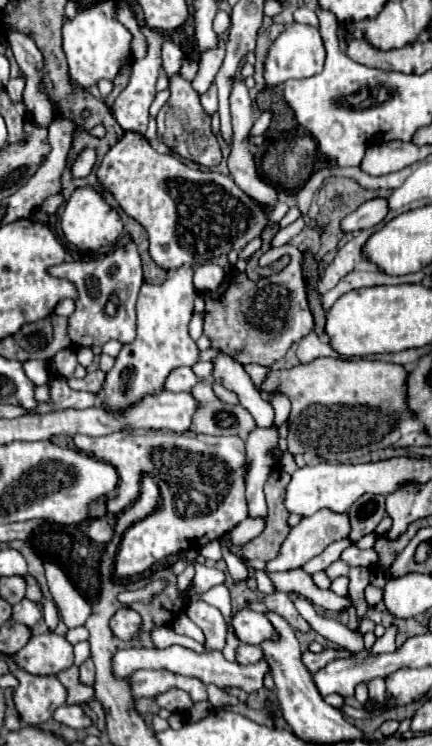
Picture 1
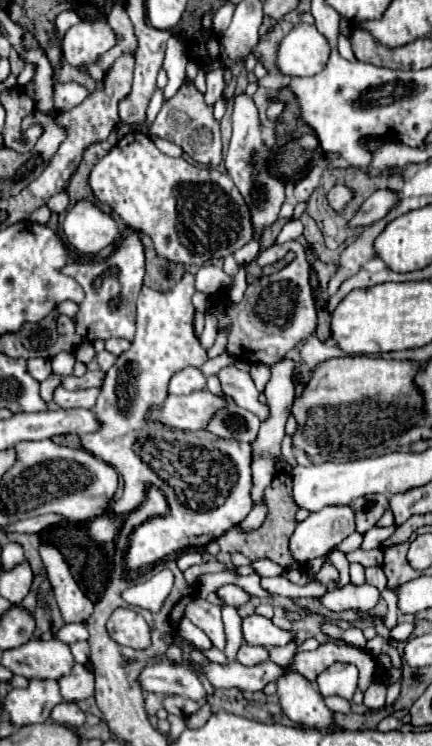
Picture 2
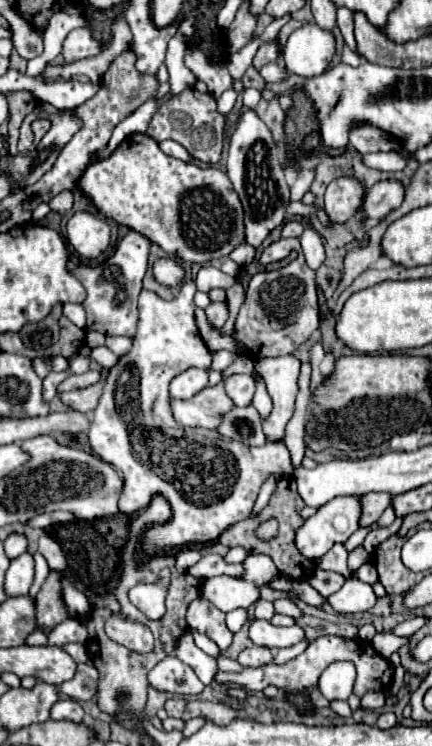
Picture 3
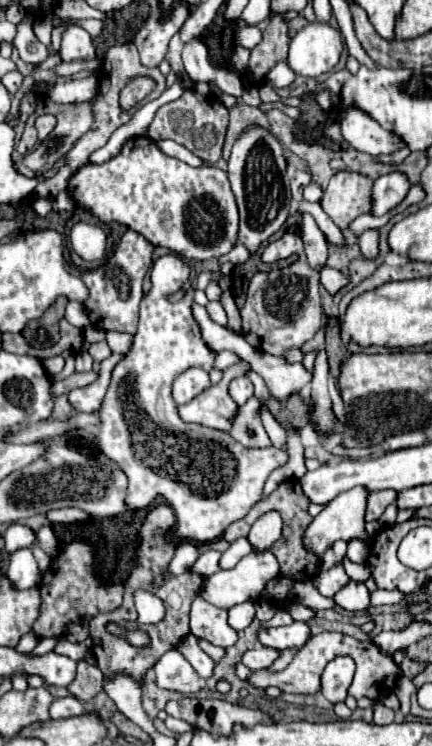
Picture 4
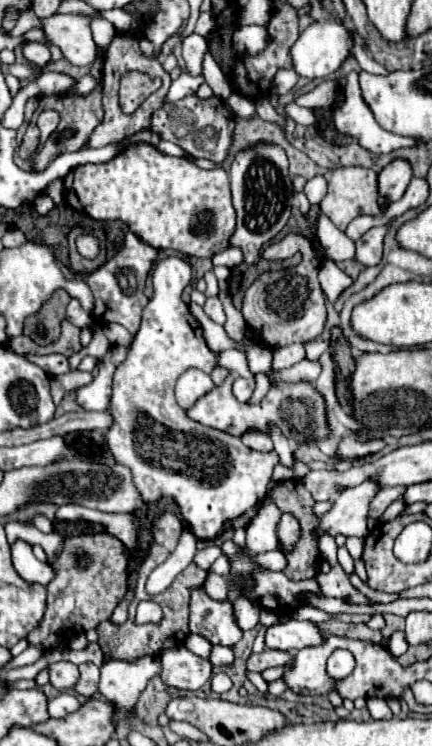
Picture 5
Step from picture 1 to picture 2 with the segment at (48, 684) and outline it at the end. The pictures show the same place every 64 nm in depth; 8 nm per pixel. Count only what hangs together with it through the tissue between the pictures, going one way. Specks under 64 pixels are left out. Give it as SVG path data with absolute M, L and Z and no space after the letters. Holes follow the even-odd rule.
M30 680L28 688L24 688L24 690L14 688L8 692L8 696L2 702L2 710L8 714L10 724L20 728L20 726L36 724L36 722L48 722L52 708L60 702L62 702L62 696L60 696L56 680Z

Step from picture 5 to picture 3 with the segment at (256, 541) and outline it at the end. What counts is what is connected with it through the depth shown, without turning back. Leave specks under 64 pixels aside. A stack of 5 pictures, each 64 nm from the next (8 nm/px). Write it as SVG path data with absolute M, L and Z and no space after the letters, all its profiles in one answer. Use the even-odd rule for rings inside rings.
M268 518L264 522L260 522L260 526L256 528L256 538L260 540L272 540L278 536L278 520L276 518Z

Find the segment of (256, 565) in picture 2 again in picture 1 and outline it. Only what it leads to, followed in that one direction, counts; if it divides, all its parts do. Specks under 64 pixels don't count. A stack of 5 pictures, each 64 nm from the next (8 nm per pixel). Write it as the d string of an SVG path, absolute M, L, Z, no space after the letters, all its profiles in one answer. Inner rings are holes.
M328 508L316 512L312 516L312 526L298 524L292 530L292 536L286 538L278 558L266 562L266 572L280 572L280 570L294 570L302 568L310 558L324 552L336 540L342 540L350 534L350 520L348 514L332 512Z

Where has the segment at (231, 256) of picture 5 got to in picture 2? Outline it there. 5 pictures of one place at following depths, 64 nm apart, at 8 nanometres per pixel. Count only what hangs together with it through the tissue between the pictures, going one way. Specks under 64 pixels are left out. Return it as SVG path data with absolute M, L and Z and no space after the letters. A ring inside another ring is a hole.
M250 240L250 242L244 244L240 250L234 252L234 258L236 258L236 262L238 262L240 266L246 266L248 262L252 262L252 260L258 256L258 252L260 252L258 240Z

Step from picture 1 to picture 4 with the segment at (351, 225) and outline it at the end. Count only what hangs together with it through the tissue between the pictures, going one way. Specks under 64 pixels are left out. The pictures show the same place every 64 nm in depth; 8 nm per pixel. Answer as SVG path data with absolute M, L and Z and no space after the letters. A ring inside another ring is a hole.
M400 170L380 176L374 182L374 188L372 188L372 202L374 202L372 204L372 214L382 216L390 208L398 206L404 200L404 196L408 194L408 188L410 188L408 176Z

